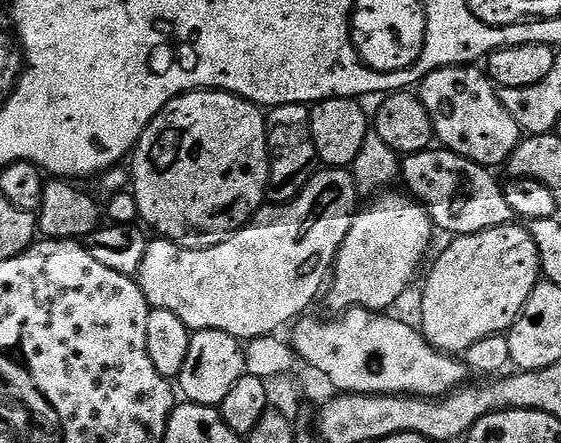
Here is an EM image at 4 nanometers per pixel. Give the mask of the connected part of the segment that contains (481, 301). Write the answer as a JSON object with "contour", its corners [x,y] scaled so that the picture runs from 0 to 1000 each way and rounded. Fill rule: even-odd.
{"contour":[[[913,501],[838,533],[816,533],[779,578],[750,659],[750,731],[758,770],[784,795],[825,799],[861,763],[906,752],[932,700],[947,655],[966,630],[963,569],[941,512]]]}

